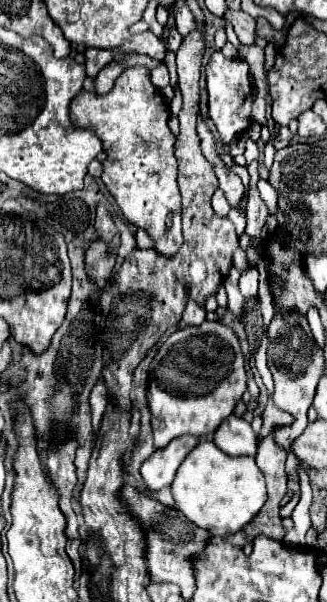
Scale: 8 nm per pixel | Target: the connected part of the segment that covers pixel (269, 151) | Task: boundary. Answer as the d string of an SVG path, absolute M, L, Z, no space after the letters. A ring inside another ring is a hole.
M275 124L275 130L273 130L273 134L271 134L270 139L266 142L264 149L264 165L267 168L270 168L274 162L276 150L274 147L275 136L277 136L277 132L279 132L279 124Z

